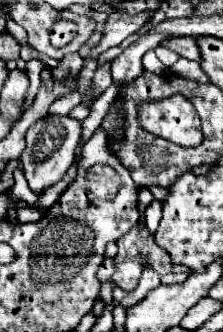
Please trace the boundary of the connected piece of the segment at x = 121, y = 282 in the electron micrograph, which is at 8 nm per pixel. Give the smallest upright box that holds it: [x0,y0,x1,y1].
[112,227,174,293]

